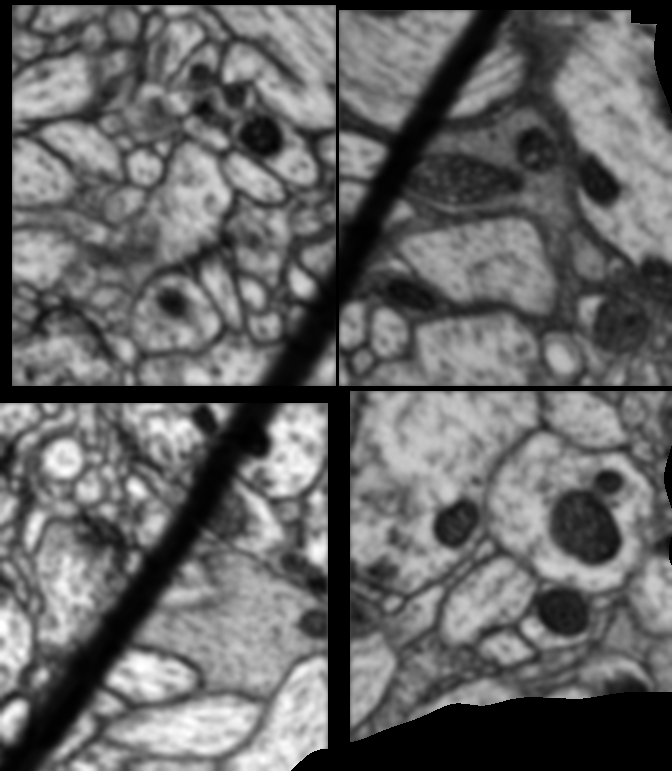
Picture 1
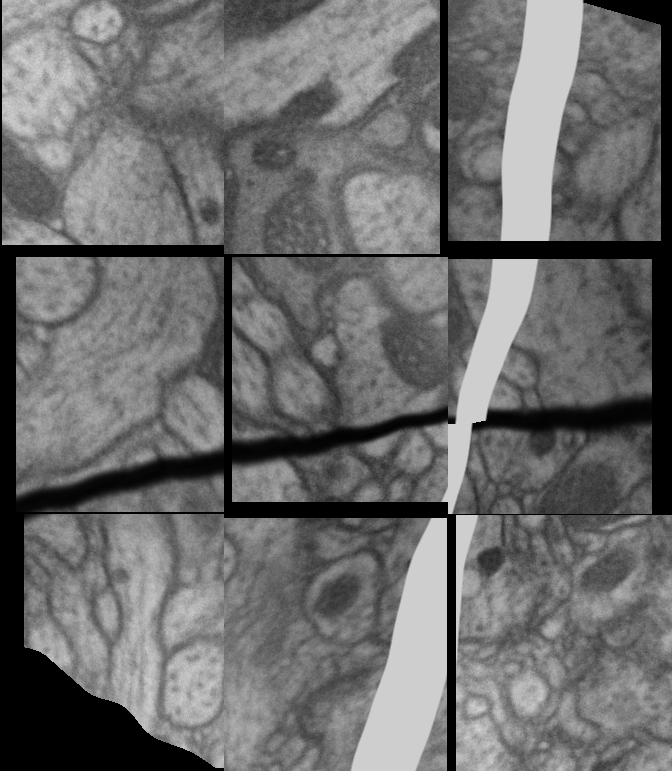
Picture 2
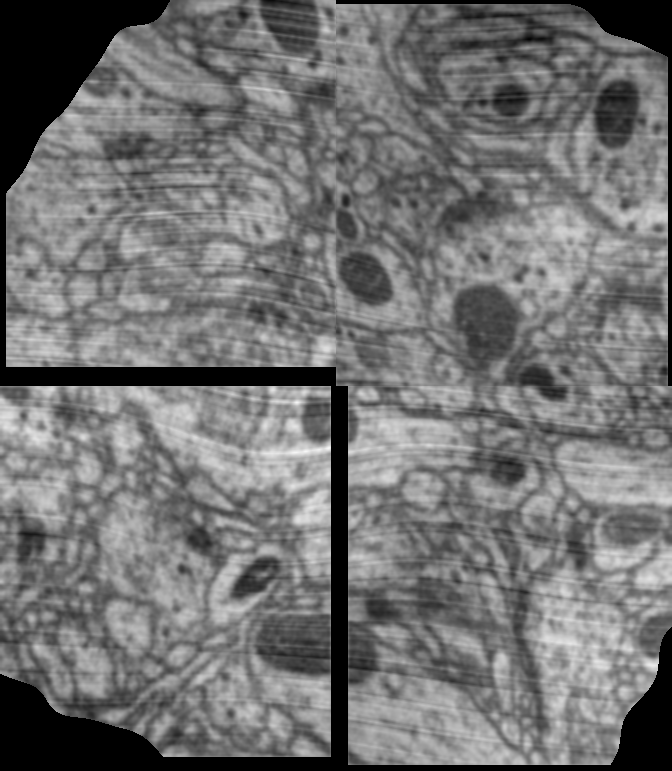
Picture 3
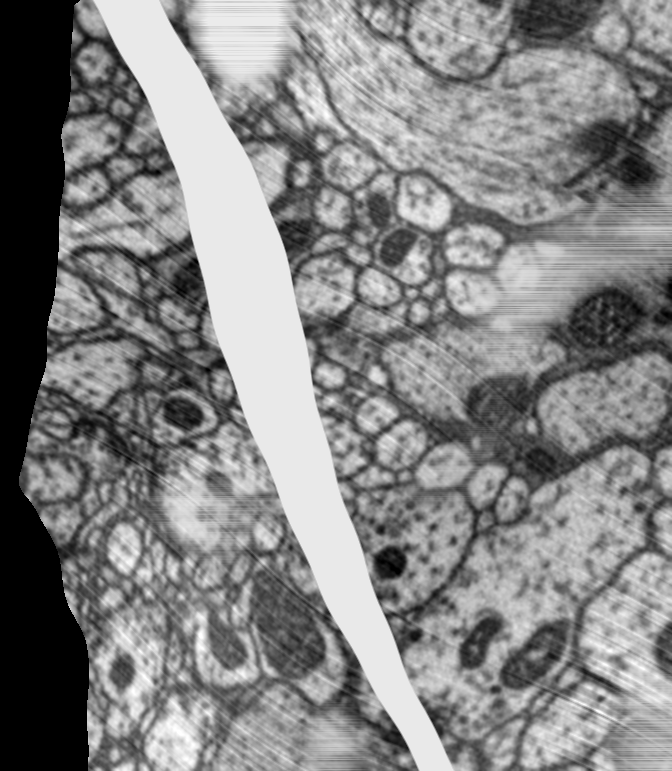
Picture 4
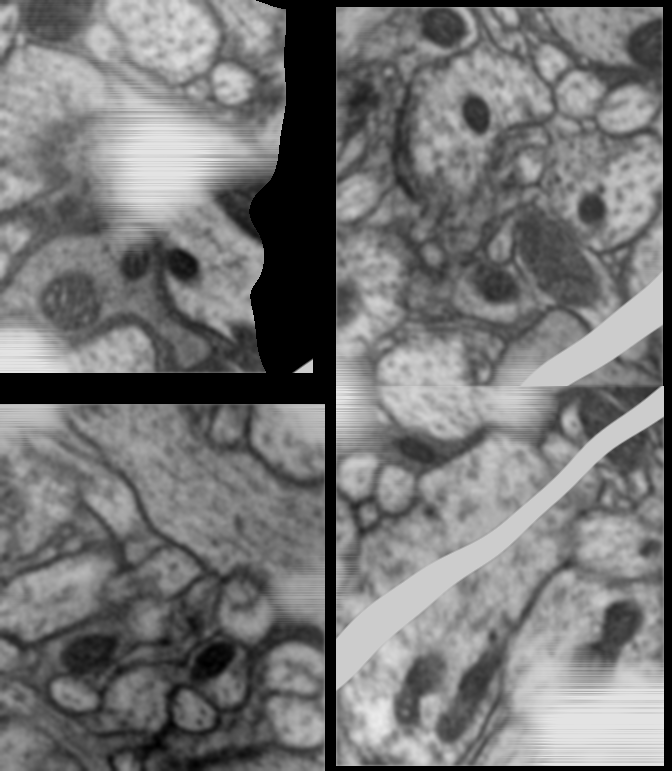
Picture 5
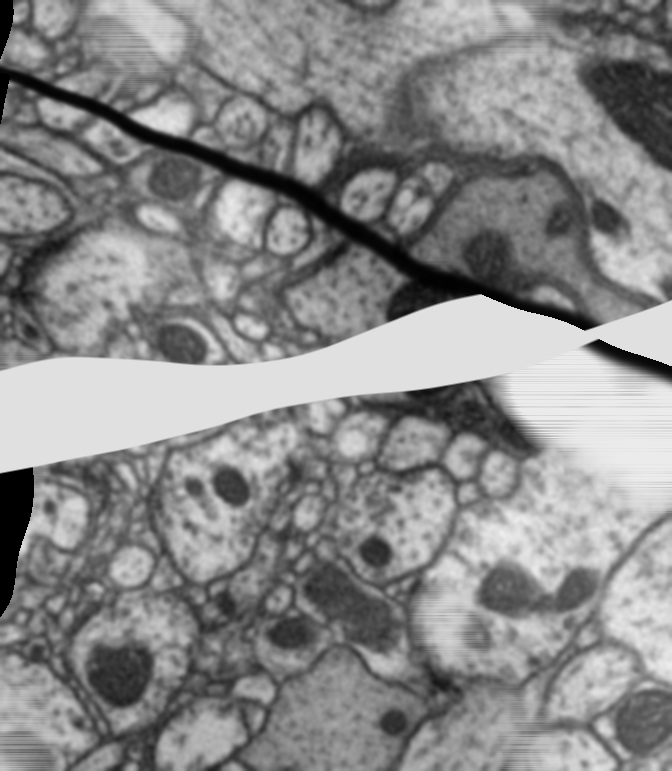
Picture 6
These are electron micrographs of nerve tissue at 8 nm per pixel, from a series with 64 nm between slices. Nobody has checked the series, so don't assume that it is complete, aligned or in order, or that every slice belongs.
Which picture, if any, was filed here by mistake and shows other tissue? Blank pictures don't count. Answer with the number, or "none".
3

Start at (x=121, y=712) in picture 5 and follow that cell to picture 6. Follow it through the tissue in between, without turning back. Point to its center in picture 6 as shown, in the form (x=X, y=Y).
(x=243, y=206)

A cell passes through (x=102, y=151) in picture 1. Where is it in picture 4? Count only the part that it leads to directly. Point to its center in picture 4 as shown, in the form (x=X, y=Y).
(x=117, y=272)

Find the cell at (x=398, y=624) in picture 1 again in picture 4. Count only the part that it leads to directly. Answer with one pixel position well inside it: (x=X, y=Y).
(x=498, y=750)

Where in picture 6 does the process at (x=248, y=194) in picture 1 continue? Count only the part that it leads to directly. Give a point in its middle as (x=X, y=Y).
(x=288, y=232)

